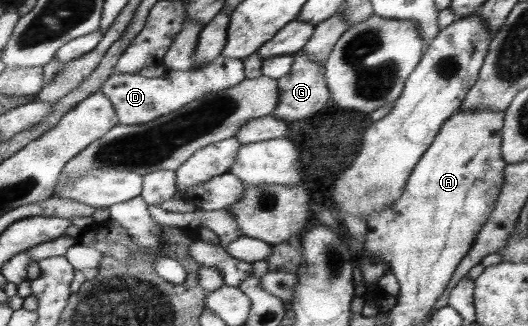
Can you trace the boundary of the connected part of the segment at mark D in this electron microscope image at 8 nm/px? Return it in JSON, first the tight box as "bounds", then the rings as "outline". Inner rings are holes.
{"bounds":[100,57,248,125],"outline":[[[226,57],[219,58],[197,70],[167,70],[156,78],[144,77],[134,73],[113,73],[100,91],[105,93],[119,115],[120,124],[142,125],[159,117],[172,114],[182,107],[203,98],[210,91],[224,91],[242,83],[248,78],[243,60]]]}

